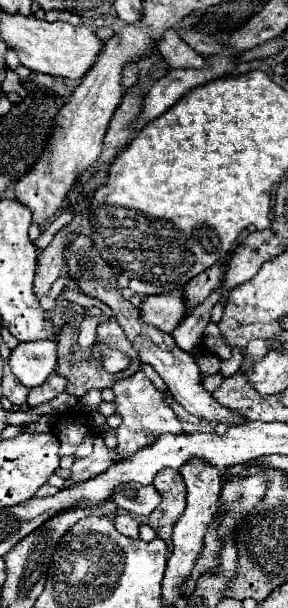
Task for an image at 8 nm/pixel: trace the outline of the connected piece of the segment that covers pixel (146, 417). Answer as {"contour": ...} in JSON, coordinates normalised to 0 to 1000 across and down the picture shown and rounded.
{"contour":[[[476,610],[455,620],[427,620],[427,623],[399,627],[392,646],[399,646],[399,660],[392,660],[399,683],[420,686],[420,699],[399,706],[406,745],[427,755],[455,752],[483,738],[538,729],[538,722],[573,712],[601,712],[601,715],[642,712],[628,702],[628,692],[608,686],[594,669],[573,666],[566,650],[538,640],[538,633],[510,623],[510,617],[497,610]]]}

